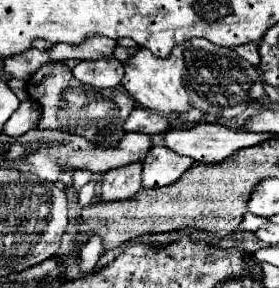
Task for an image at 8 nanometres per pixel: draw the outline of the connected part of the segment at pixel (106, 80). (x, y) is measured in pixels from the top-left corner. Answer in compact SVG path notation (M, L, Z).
M101 57L95 61L79 61L73 69L73 77L85 85L105 89L117 87L123 79L123 63L115 57Z

